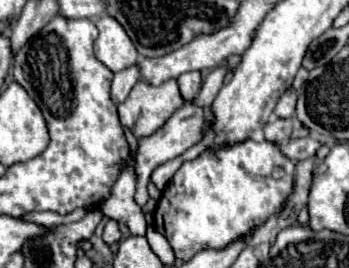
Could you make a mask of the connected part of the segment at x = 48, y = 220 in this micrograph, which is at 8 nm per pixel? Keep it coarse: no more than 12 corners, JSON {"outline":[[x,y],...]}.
{"outline":[[32,212],[20,220],[56,226],[68,224],[72,216],[56,212]]}

